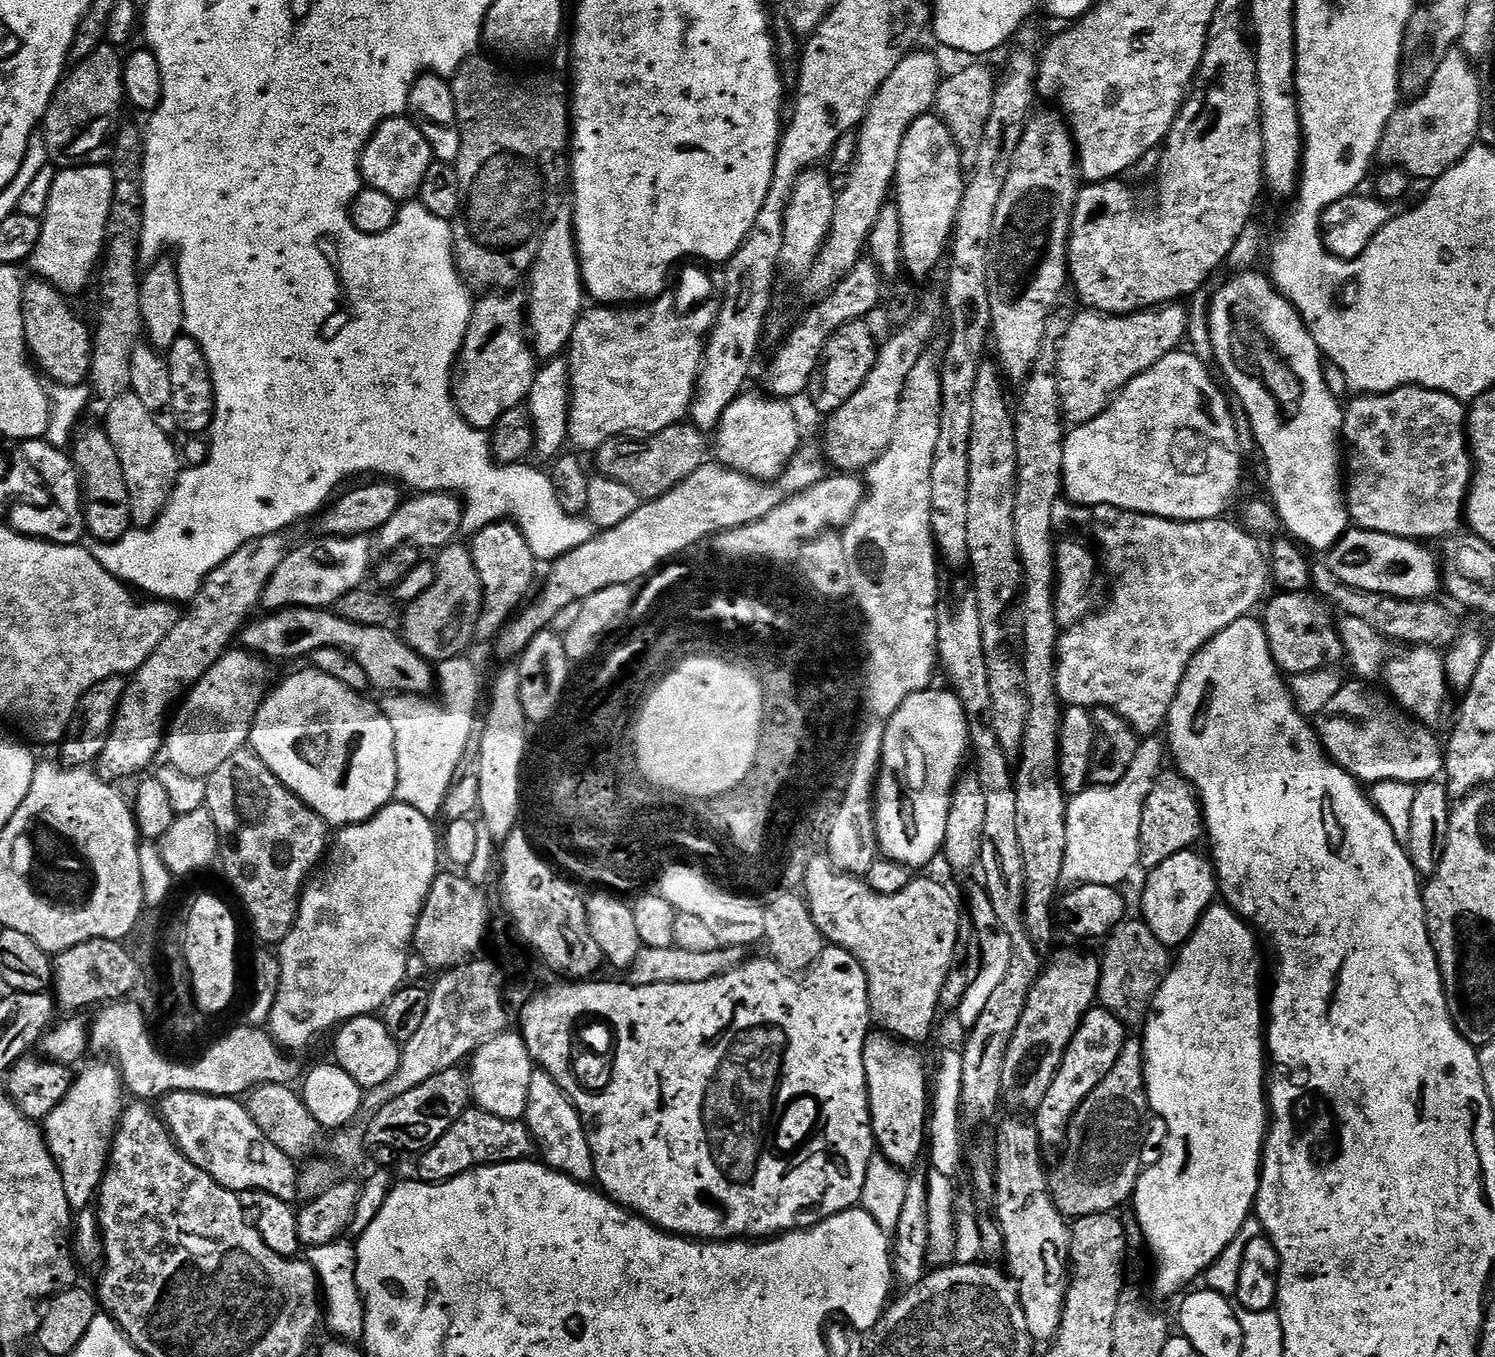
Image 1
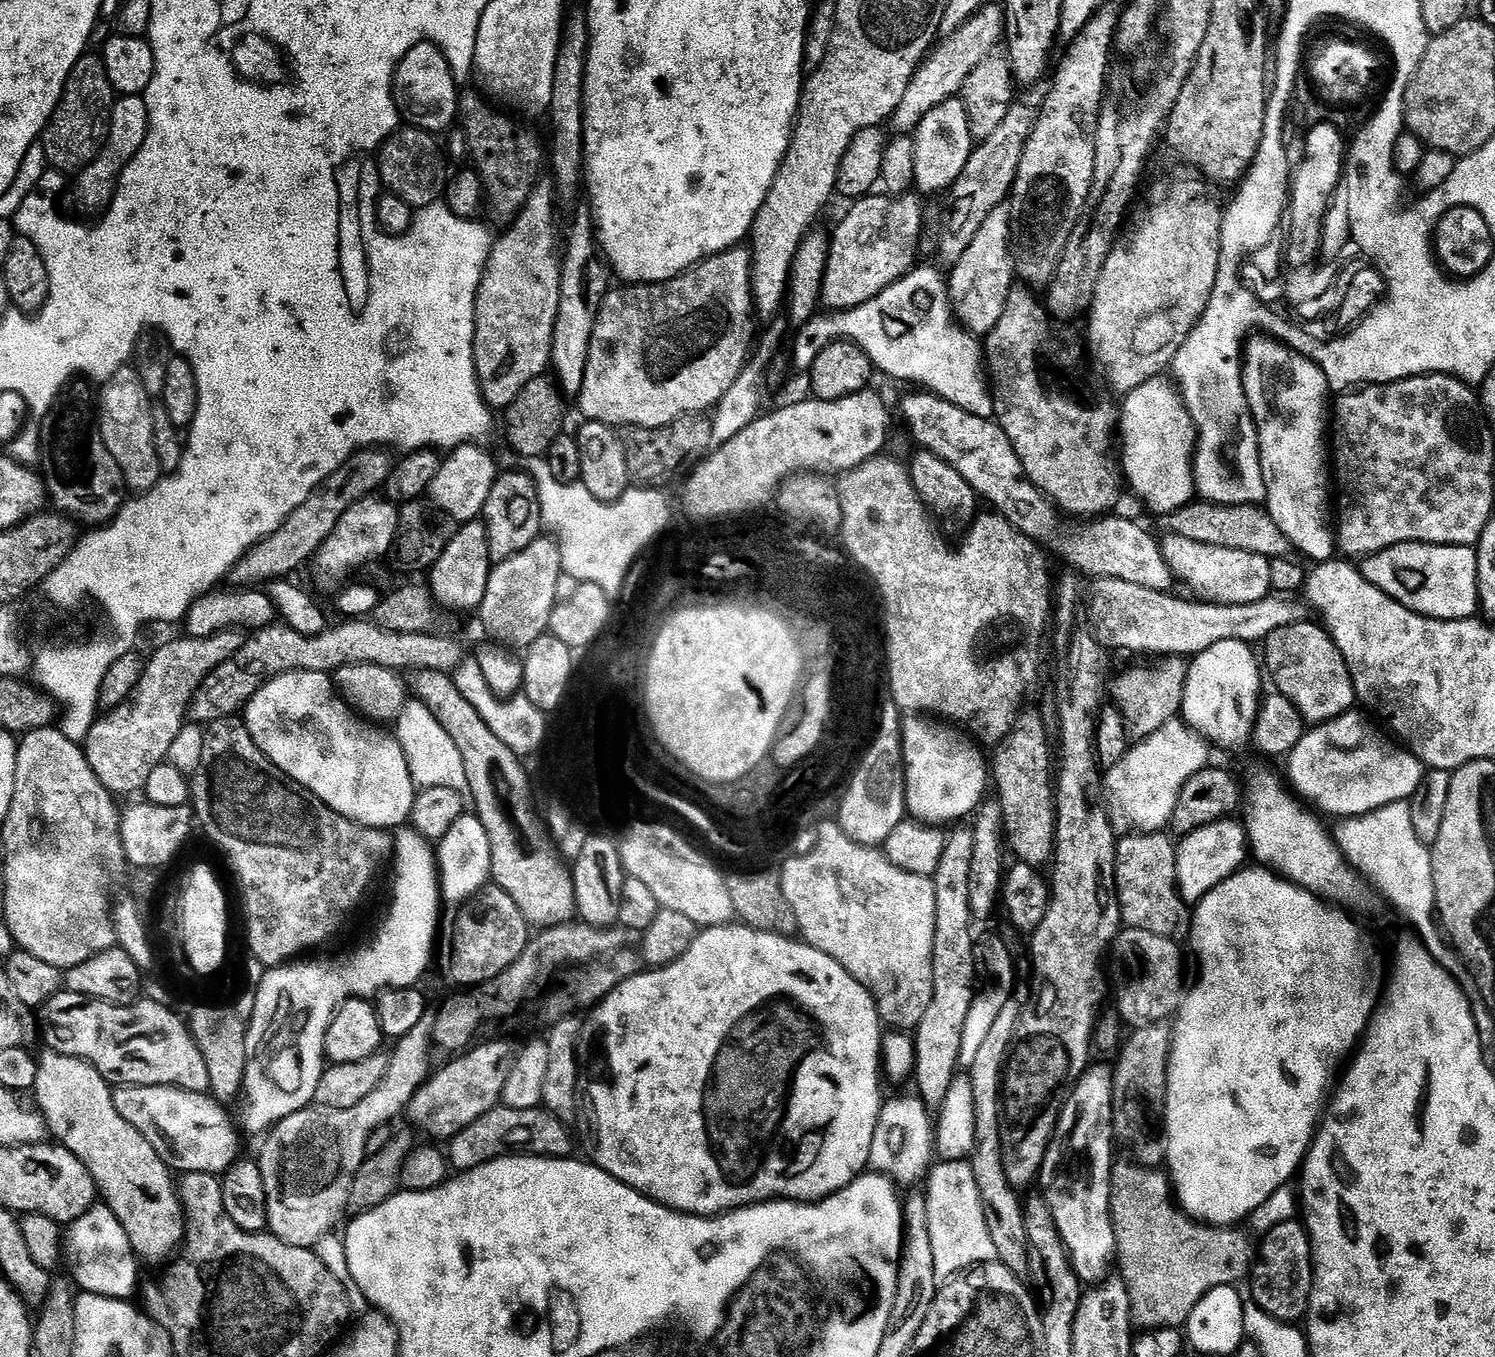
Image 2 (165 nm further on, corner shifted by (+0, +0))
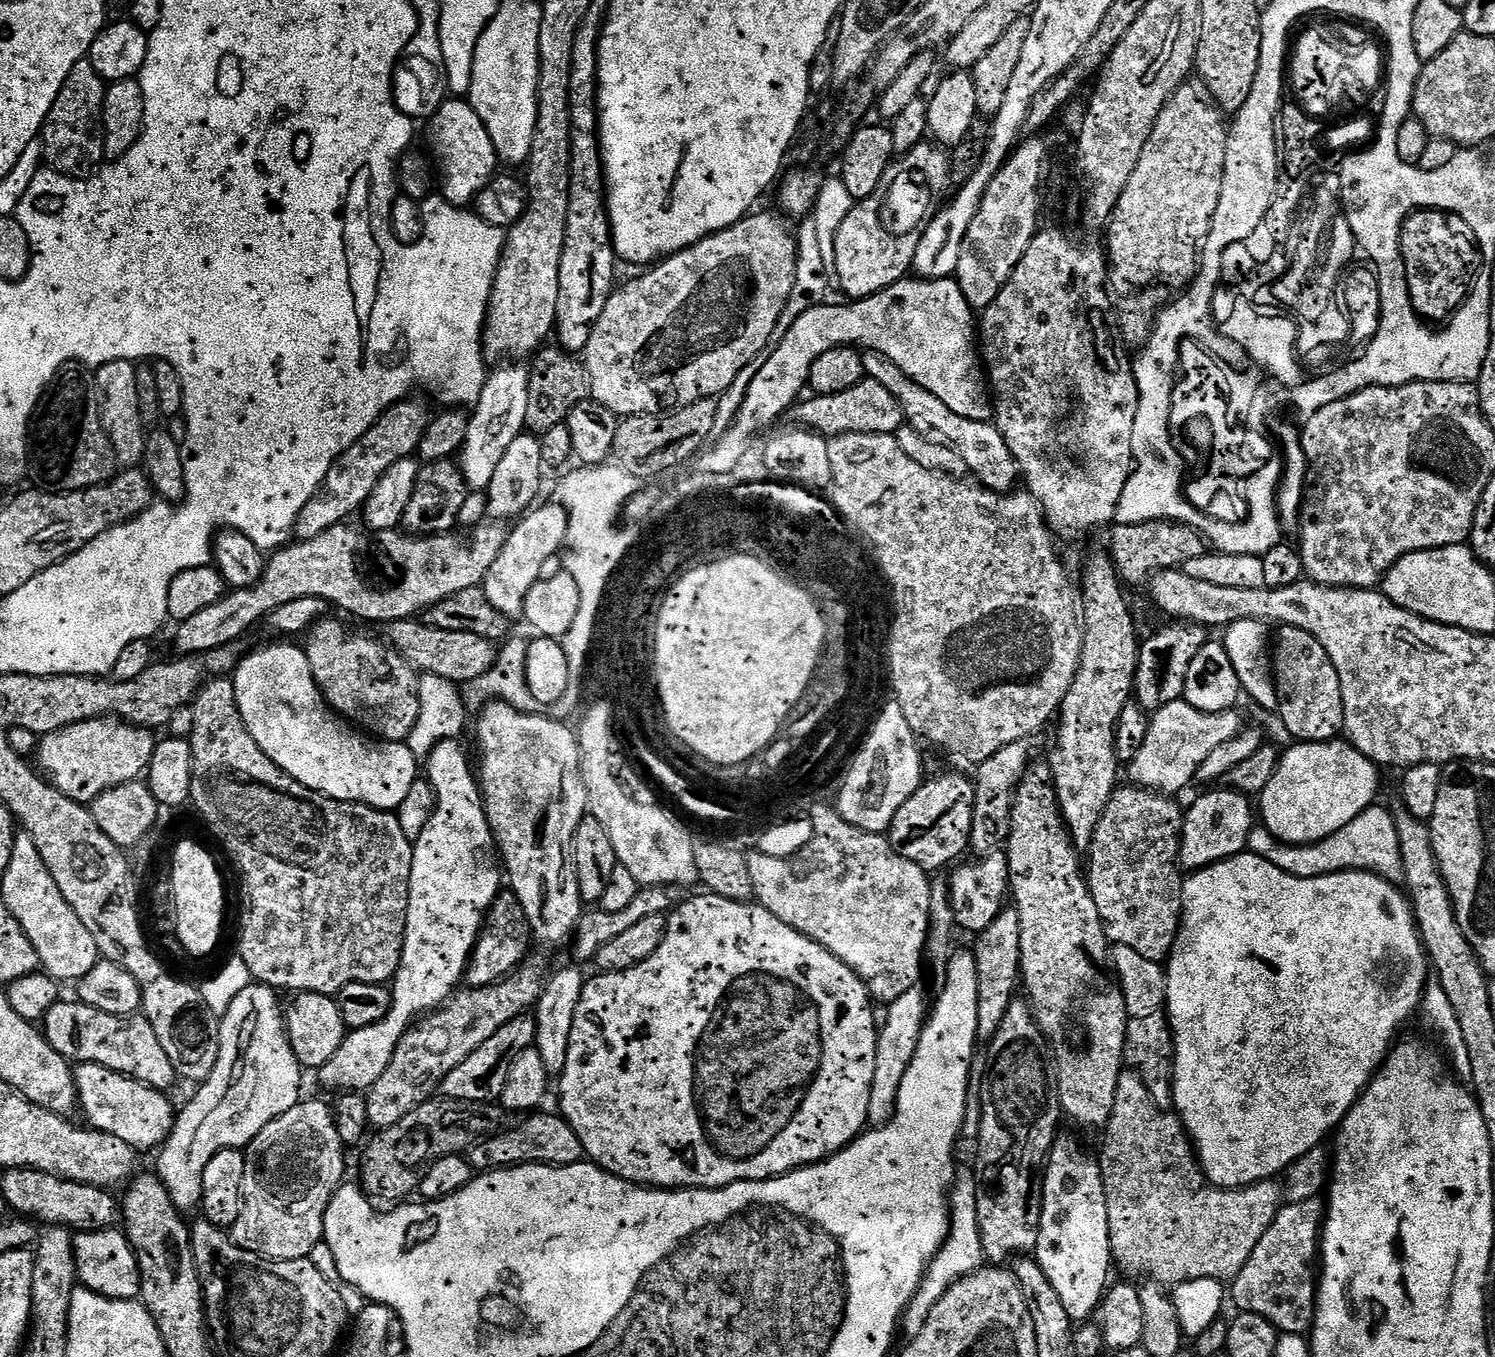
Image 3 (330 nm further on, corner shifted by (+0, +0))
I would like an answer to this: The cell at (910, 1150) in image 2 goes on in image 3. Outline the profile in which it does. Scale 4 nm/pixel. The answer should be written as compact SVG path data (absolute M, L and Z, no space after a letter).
M918 990L902 994L901 998L891 1001L887 1007L886 1022L881 1025L876 1043L876 1066L874 1082L872 1083L872 1105L869 1113L884 1114L893 1109L896 1093L899 1091L901 1081L904 1080L905 1070L908 1069L913 1057L916 1055L917 1041L926 1022L927 1006Z

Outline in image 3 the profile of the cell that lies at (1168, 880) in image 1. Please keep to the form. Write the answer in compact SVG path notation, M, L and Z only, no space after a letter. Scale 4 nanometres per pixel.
M1235 790L1208 792L1200 796L1184 812L1184 829L1180 831L1179 863L1185 864L1188 870L1209 868L1219 860L1228 860L1231 856L1241 855L1248 847L1248 836L1254 827L1254 808L1248 805L1249 797Z

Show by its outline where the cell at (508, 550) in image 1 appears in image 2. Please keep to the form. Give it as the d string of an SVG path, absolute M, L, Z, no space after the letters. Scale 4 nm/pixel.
M527 471L508 472L497 475L493 482L483 510L482 522L488 531L490 542L490 554L493 561L508 560L526 550L531 543L537 540L542 532L542 521L540 518L540 499L536 483L532 481Z

